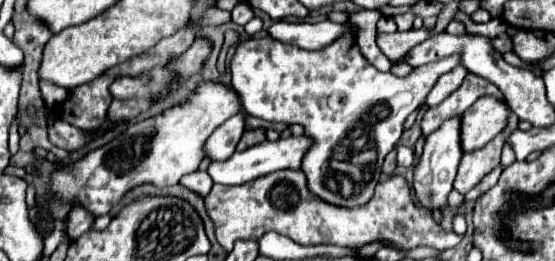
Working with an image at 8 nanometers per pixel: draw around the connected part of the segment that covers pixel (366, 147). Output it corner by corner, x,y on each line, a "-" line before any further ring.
349,34
339,36
335,42
321,50
303,50
299,46
287,46
271,38
261,38
237,44
235,56
231,60
231,84
239,92
247,114
287,126
301,124
303,136
311,138
313,142
301,162
301,170
307,176
309,192
327,204
355,208
371,200
375,186
381,178
383,160
387,152
397,146
403,134
405,118
421,104
425,104
425,98
435,86
437,78
445,72
451,72
455,66
459,66
459,62
461,56
453,54
443,60
435,60
431,64
415,68
407,78
399,78
393,74
383,74
371,62
367,62
357,46
355,36

